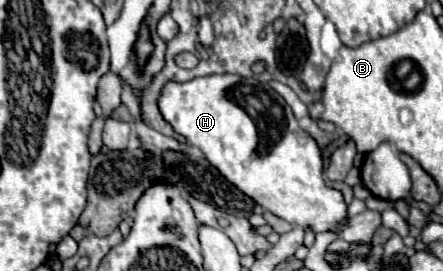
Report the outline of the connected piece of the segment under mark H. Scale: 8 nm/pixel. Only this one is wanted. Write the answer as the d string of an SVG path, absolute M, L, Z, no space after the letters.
M213 74L195 78L191 82L169 82L159 98L159 108L163 118L187 138L191 146L203 150L207 160L241 192L251 196L259 206L269 210L271 214L297 224L301 228L309 228L311 232L327 232L347 228L347 204L343 194L327 184L323 176L323 154L317 142L295 124L295 116L287 102L265 82L257 78L241 78L233 74Z

